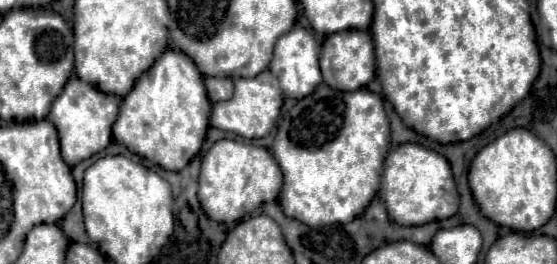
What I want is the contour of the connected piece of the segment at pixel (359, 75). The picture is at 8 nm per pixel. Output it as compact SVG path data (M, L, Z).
M349 30L349 32L337 32L327 36L323 42L323 52L319 58L321 74L325 84L337 90L359 90L367 86L375 76L375 56L373 56L373 40L369 32L363 30Z

